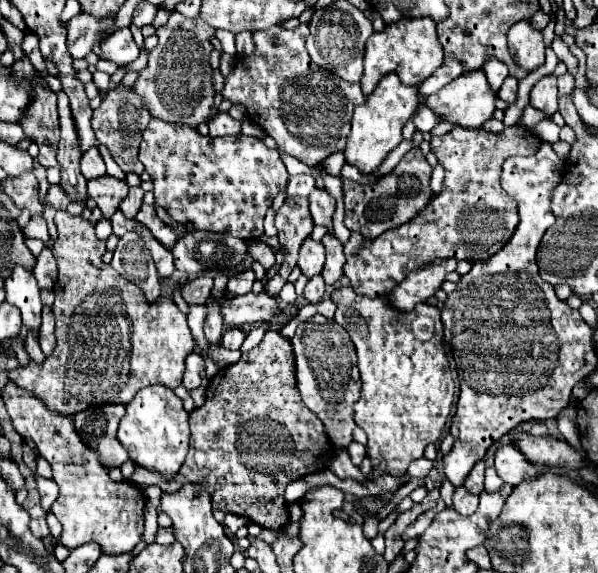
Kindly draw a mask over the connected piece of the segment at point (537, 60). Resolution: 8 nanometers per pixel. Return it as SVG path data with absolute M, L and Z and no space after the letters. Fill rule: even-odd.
M517 22L509 28L509 50L517 66L527 72L545 64L543 36L531 26L531 22Z

